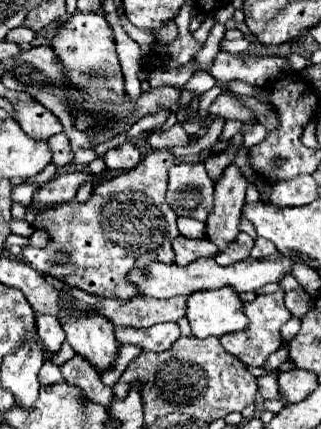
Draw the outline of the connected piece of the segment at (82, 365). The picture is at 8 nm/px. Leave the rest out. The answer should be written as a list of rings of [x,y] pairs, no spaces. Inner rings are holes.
[[[75,355],[73,359],[65,361],[61,365],[61,373],[67,379],[67,383],[77,385],[89,401],[103,405],[105,411],[111,409],[111,401],[113,401],[113,389],[103,385],[99,373],[93,369],[93,365],[89,365],[89,361],[85,361],[85,357]]]

